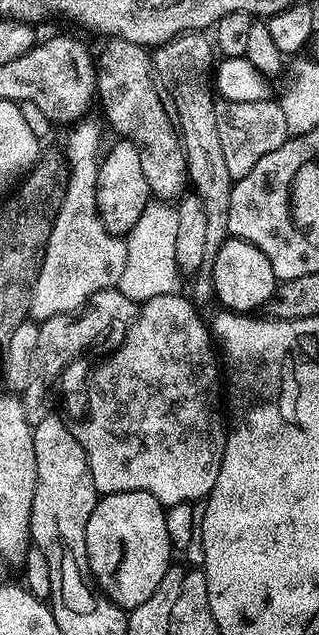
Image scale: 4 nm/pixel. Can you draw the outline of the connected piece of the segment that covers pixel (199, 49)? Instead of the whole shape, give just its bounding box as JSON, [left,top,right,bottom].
[151,32,235,308]

